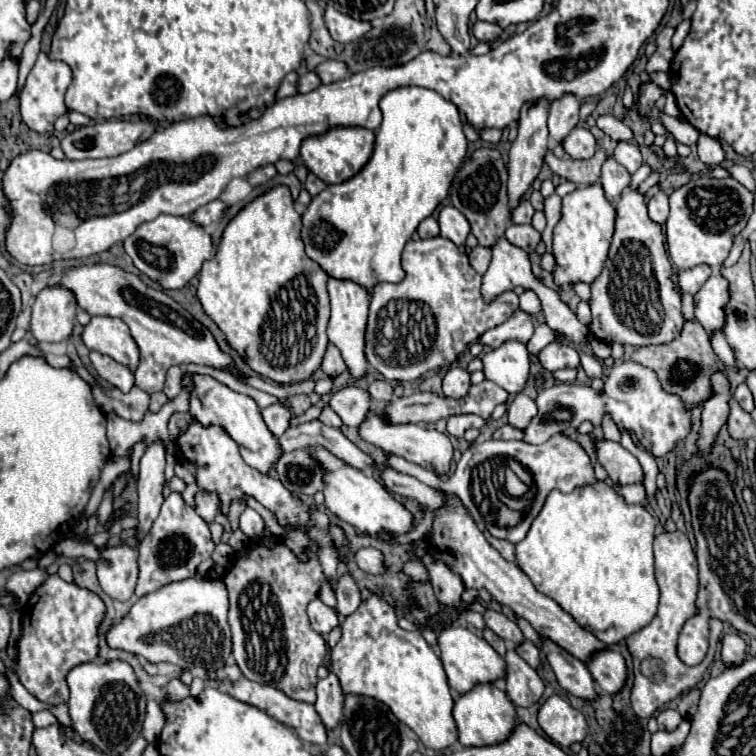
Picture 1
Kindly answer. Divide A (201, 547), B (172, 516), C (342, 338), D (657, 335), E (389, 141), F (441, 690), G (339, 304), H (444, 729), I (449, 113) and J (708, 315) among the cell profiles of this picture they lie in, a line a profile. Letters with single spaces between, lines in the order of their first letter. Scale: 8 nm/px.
A B
C G
D
E I
F H
J

